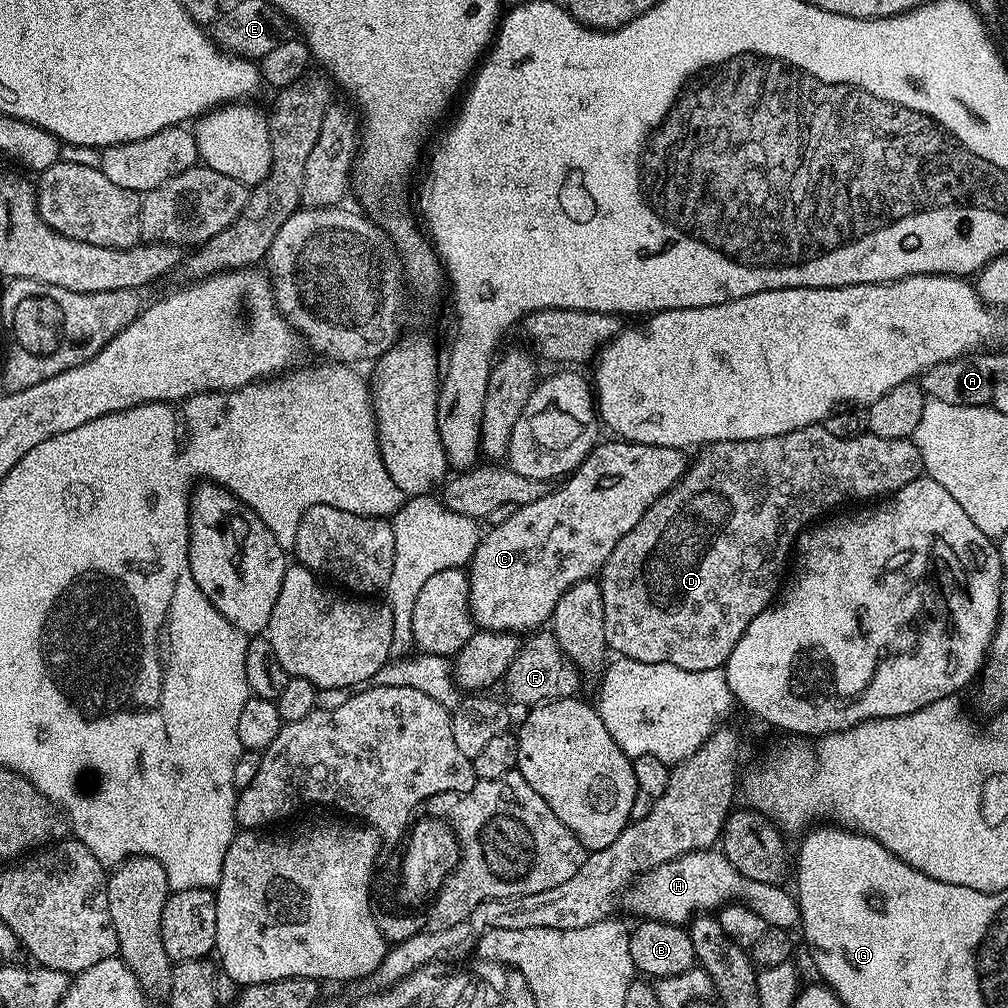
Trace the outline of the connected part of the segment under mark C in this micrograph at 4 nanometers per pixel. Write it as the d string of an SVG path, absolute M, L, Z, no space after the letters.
M611 439L605 444L604 441L597 443L576 471L561 483L565 483L561 488L553 487L552 492L546 494L546 498L538 498L538 502L519 505L507 513L509 516L497 528L483 533L466 568L472 619L477 629L517 634L532 634L543 629L552 619L558 598L562 598L574 582L593 579L610 554L614 554L614 546L638 526L638 518L642 518L662 494L670 491L688 469L689 457L684 457L687 455L681 449Z

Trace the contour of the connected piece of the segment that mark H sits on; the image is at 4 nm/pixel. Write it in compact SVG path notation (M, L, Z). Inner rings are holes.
M716 848L694 851L678 859L672 859L669 863L655 867L653 871L644 872L637 877L634 885L625 892L624 903L638 918L658 921L666 921L667 924L685 925L694 916L708 914L717 911L728 903L740 903L747 905L756 914L767 922L769 927L793 931L800 925L800 906L795 895L788 889L783 889L780 884L757 882L746 877L730 862L728 858Z

